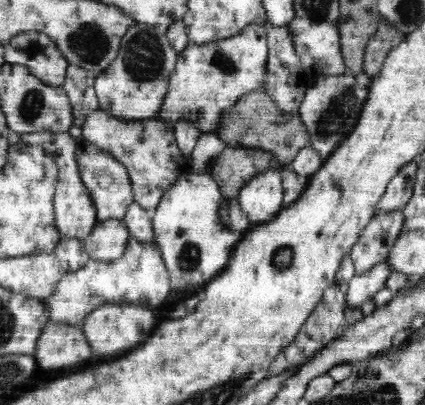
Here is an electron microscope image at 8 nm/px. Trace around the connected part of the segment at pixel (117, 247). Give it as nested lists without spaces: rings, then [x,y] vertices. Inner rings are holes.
[[[106,219],[97,221],[92,232],[82,241],[92,260],[115,261],[121,258],[129,237],[123,219]]]

